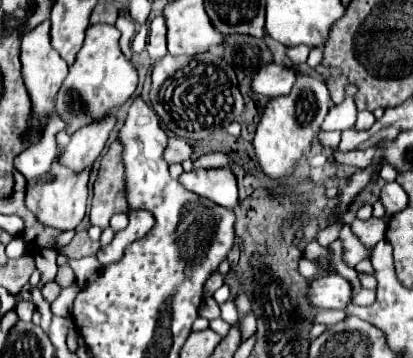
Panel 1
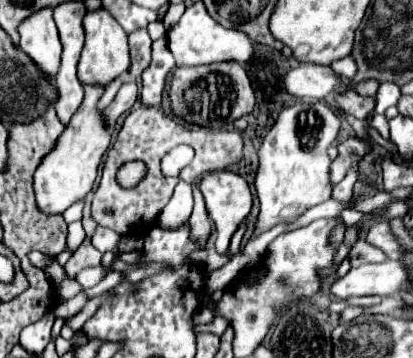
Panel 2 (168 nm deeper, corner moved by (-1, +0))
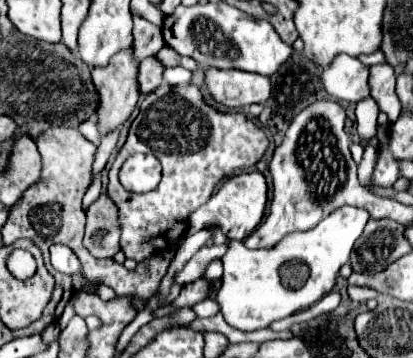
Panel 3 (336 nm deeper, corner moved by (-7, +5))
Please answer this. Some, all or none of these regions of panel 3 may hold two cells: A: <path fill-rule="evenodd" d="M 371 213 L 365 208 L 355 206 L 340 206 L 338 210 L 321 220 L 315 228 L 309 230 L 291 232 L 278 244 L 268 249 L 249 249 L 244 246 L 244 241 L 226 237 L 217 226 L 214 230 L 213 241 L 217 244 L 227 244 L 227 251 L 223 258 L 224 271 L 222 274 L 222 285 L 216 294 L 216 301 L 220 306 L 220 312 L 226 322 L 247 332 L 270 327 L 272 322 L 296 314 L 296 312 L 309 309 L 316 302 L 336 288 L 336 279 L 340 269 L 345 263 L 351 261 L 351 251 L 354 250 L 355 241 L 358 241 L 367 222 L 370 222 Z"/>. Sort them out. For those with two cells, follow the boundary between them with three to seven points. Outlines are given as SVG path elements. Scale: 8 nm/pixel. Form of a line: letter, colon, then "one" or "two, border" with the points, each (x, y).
A: one

